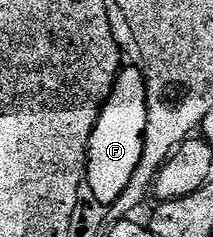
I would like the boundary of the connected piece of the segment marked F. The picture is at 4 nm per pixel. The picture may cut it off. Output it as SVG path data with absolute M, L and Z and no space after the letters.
M125 65L116 76L111 93L100 108L98 122L92 128L88 143L86 188L91 192L91 199L105 205L113 204L126 190L141 161L146 128L146 88L143 69L134 66Z

